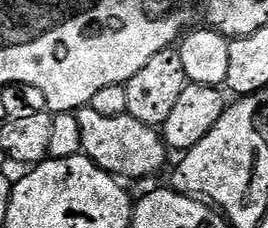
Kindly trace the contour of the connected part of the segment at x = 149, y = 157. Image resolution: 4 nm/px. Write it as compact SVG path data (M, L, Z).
M90 108L79 111L76 119L78 128L82 128L83 154L108 174L115 174L121 180L148 178L164 165L169 165L170 151L164 144L161 131L155 126L142 124L142 120L134 120L128 113L107 118Z

